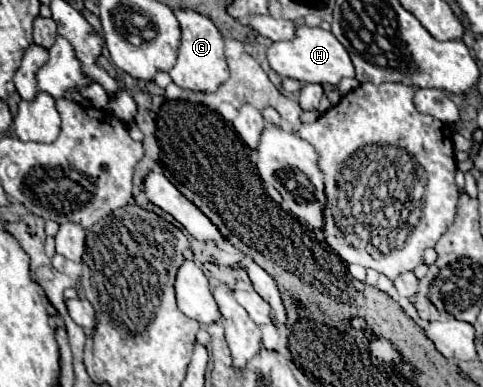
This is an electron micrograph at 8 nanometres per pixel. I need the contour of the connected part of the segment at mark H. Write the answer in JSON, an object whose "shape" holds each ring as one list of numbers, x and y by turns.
{"shape":[[297,24,295,30,295,38,291,38,289,42,273,42,267,48,267,60,269,66,283,78,295,78,299,82,319,82,319,84,333,84,337,86,341,82,341,78,355,76,351,58,347,54,347,50,339,44,339,40,323,30,323,28,311,28,307,24]]}

